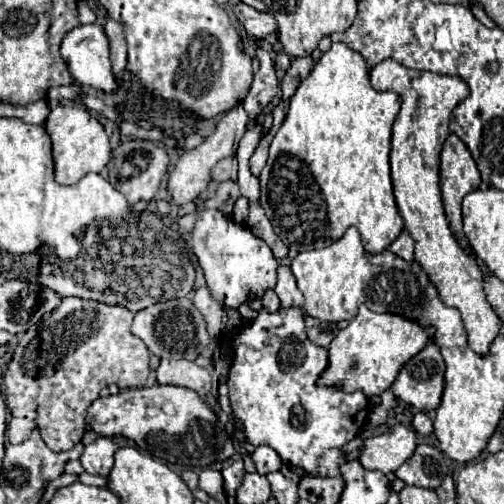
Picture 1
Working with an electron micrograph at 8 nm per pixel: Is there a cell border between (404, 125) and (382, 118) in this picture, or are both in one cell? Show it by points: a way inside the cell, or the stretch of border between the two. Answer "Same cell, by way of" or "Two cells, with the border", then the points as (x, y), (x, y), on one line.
Two cells, with the border (370, 67), (371, 86), (375, 90), (393, 91), (401, 97), (401, 111), (393, 124), (390, 153), (391, 178), (397, 205)

